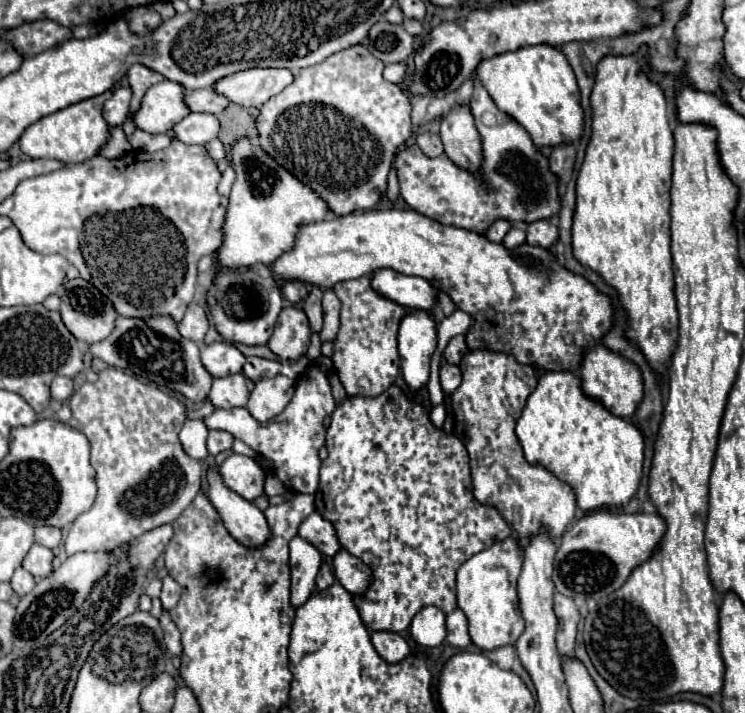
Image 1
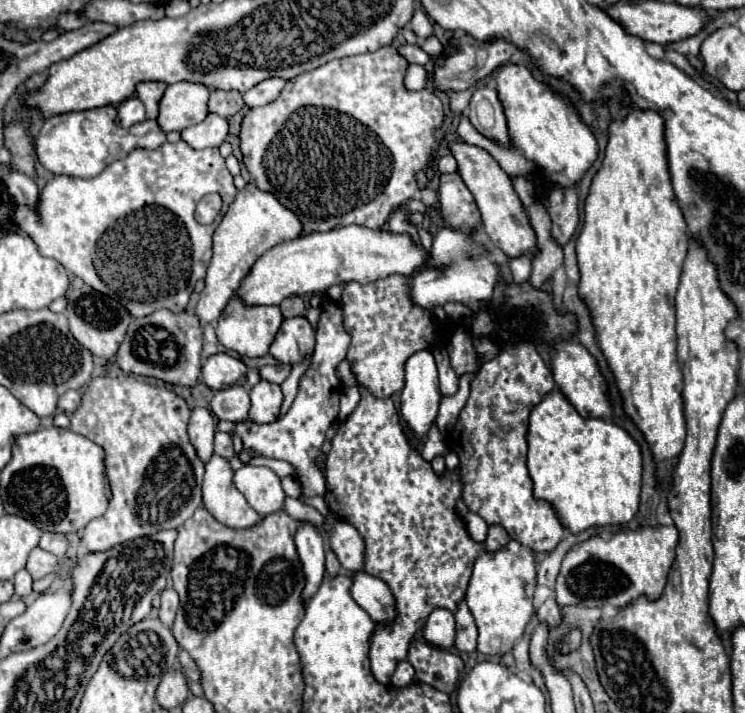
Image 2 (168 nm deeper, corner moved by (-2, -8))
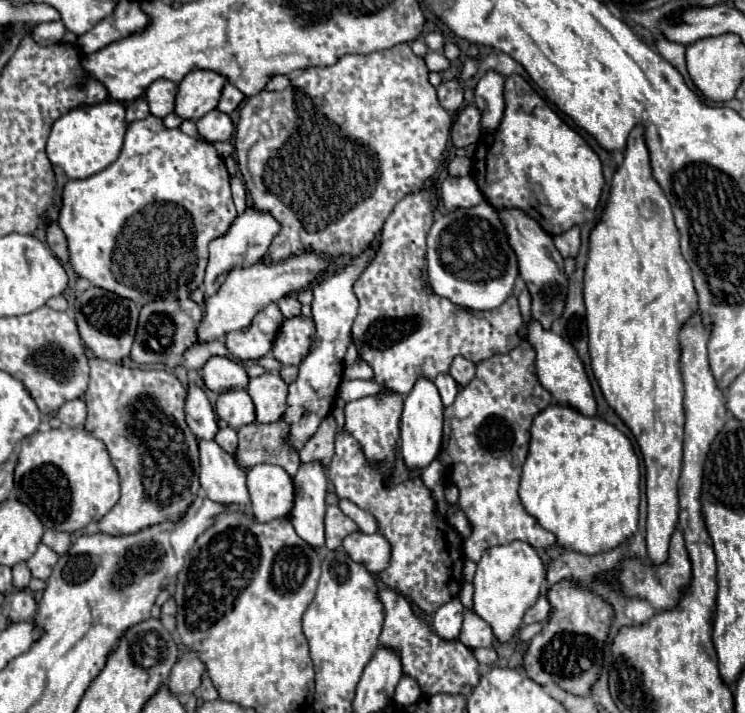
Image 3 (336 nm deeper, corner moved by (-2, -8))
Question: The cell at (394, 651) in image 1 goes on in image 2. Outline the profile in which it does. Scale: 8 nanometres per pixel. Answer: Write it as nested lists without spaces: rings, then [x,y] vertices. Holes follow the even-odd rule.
[[[404,659],[404,661],[400,661],[398,665],[396,665],[396,671],[394,671],[394,675],[392,675],[392,687],[404,687],[404,685],[410,685],[414,681],[414,669],[412,669],[412,665],[408,665],[408,661]]]

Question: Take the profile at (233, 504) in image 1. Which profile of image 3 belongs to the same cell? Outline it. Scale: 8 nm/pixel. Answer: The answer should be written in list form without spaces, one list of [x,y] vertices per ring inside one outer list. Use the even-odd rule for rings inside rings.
[[[200,441],[200,487],[206,497],[224,505],[246,507],[246,469],[242,469],[234,455],[220,449],[216,441]]]

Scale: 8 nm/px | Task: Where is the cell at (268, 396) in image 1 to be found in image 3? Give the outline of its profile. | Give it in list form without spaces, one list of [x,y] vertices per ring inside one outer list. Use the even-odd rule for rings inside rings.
[[[262,373],[256,379],[250,379],[248,393],[256,405],[256,421],[258,423],[274,423],[280,421],[286,413],[288,399],[288,383],[278,373]]]

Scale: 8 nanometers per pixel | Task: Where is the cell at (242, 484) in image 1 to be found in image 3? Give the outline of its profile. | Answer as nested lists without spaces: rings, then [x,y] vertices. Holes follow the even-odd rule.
[[[262,463],[248,471],[248,493],[254,517],[262,523],[288,517],[294,505],[292,477],[280,467]]]

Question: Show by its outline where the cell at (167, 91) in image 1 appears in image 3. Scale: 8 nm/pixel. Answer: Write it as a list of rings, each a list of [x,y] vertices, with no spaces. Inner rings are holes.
[[[196,69],[188,73],[178,85],[174,113],[182,119],[198,121],[208,111],[216,109],[224,83],[226,77],[216,71]]]

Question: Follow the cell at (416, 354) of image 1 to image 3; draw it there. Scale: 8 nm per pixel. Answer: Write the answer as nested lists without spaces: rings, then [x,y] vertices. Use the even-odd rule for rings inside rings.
[[[420,377],[414,385],[414,389],[408,393],[404,401],[404,413],[402,413],[402,459],[408,469],[424,469],[428,467],[440,453],[440,441],[442,441],[442,399],[438,395],[438,389],[432,381],[426,377]]]

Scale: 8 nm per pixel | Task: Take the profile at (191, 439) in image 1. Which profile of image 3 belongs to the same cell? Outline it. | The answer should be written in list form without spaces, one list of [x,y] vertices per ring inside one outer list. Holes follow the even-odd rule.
[[[188,383],[186,391],[186,423],[198,439],[214,439],[218,431],[212,403],[208,401],[206,393],[194,383]]]

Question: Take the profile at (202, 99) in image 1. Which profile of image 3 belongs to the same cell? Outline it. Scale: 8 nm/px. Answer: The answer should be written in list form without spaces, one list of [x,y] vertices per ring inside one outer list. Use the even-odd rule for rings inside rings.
[[[226,83],[224,85],[224,91],[222,91],[222,97],[220,97],[220,103],[218,103],[218,109],[222,113],[232,113],[234,109],[238,109],[238,105],[244,101],[244,95],[242,91],[238,91],[232,83]]]

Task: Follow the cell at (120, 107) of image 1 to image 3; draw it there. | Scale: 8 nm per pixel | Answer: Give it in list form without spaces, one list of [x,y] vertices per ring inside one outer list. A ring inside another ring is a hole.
[[[138,97],[134,99],[132,103],[128,103],[126,107],[126,121],[132,123],[132,121],[138,121],[138,119],[144,119],[150,115],[150,109],[148,109],[148,103],[144,97]]]

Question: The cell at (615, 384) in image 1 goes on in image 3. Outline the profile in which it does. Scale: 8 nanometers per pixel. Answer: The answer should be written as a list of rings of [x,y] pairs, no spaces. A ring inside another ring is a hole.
[[[524,289],[520,293],[518,301],[520,301],[520,311],[522,311],[522,317],[524,317],[524,323],[526,323],[526,341],[536,351],[536,361],[534,361],[536,371],[534,373],[536,373],[536,379],[540,381],[540,385],[552,393],[552,397],[556,399],[558,405],[568,405],[568,407],[584,413],[584,415],[590,415],[590,417],[596,415],[594,393],[592,393],[590,381],[586,377],[584,365],[582,365],[578,353],[576,353],[576,349],[572,349],[572,345],[568,345],[568,341],[564,341],[560,335],[546,333],[540,323],[532,321],[532,317],[530,317],[530,293],[528,293],[528,289]]]

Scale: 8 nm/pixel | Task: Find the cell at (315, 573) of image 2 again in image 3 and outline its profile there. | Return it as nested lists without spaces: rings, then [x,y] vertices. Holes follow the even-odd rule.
[[[320,461],[302,463],[294,477],[294,487],[296,501],[290,521],[306,543],[322,549],[325,546],[324,513],[328,491],[326,467]]]

